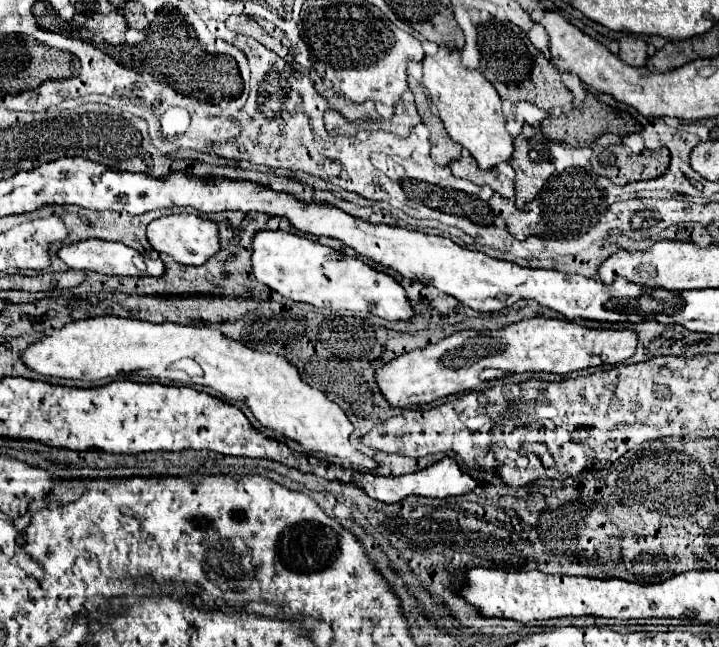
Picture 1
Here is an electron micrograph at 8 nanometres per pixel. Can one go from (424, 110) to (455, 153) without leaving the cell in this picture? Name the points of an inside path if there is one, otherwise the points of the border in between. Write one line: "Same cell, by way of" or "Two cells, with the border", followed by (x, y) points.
Same cell, by way of (438, 132)

